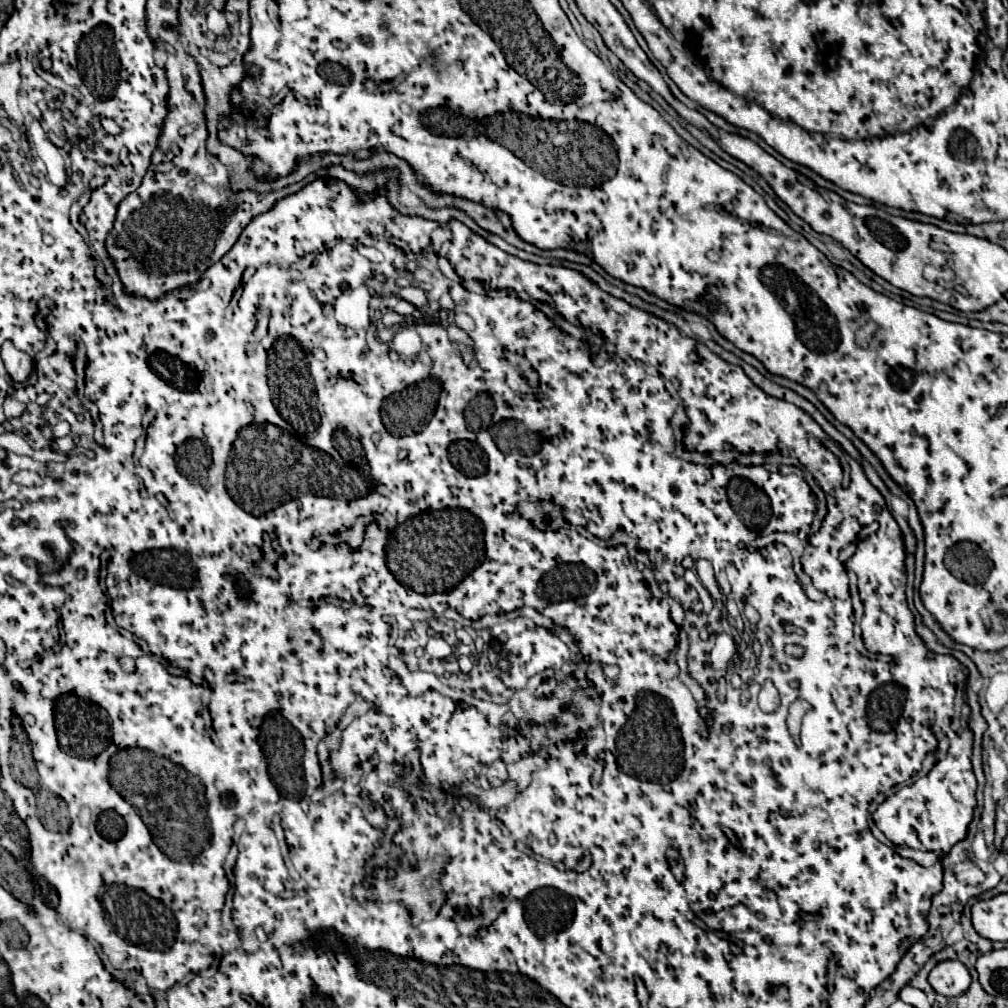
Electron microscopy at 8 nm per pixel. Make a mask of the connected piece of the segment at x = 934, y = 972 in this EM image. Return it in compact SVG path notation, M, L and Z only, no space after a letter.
M941 961L929 973L931 987L945 997L957 997L967 991L971 975L961 961Z

